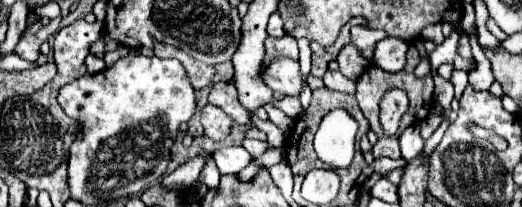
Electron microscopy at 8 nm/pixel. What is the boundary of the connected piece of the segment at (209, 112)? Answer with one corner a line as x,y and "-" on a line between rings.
207,104
201,110
201,124
205,128
205,136
211,140
225,140
231,132
229,116
225,116
223,110
217,110
213,104

